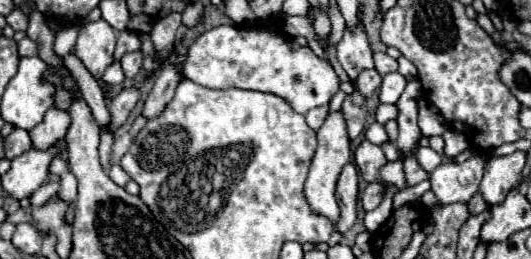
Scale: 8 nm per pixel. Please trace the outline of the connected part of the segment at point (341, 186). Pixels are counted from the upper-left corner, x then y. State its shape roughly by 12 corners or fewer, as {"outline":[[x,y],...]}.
{"outline":[[345,164],[337,180],[339,220],[345,234],[357,218],[357,168]]}

